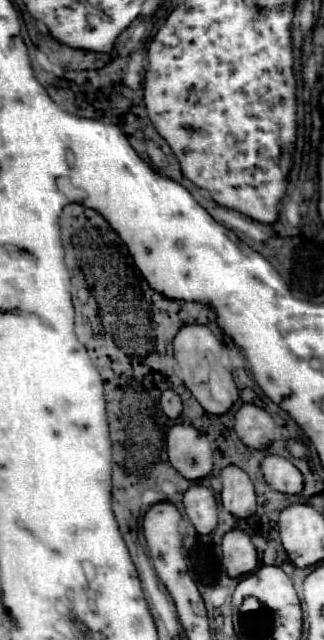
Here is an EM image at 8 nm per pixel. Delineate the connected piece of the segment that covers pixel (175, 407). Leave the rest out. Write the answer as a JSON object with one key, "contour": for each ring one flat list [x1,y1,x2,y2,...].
{"contour":[[165,390,161,396,161,410,165,412,167,418,175,420,181,414,181,398,173,390]]}

